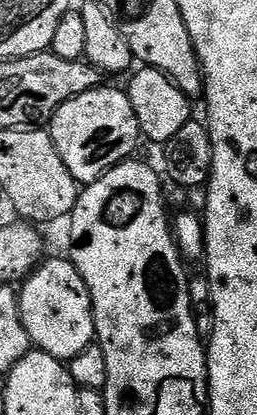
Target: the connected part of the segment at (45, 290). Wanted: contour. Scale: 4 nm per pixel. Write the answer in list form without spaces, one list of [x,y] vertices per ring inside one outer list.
[[[64,256],[51,257],[42,260],[25,278],[19,289],[19,307],[30,342],[40,352],[67,363],[79,355],[83,347],[94,344],[97,328],[93,318],[93,300],[87,283],[83,283],[73,262]]]

